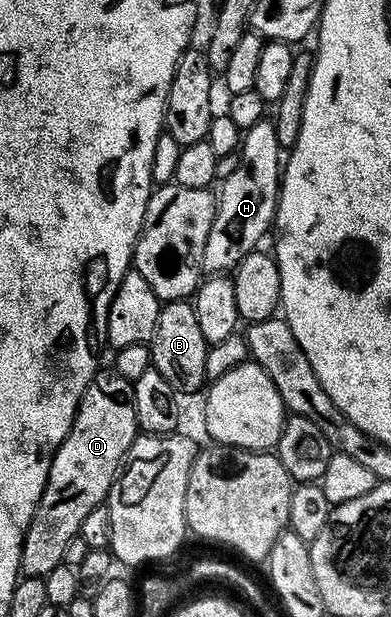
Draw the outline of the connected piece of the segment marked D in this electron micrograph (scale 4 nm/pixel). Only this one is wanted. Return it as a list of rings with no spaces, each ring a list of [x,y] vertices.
[[[98,369],[79,400],[73,423],[63,440],[63,444],[59,444],[59,448],[51,460],[51,468],[47,476],[47,484],[43,488],[43,496],[35,508],[33,519],[25,533],[21,549],[21,574],[24,577],[44,578],[51,572],[51,568],[64,563],[67,544],[71,544],[71,540],[80,535],[83,519],[96,506],[102,505],[108,499],[109,490],[119,477],[125,455],[128,454],[131,444],[138,436],[137,413],[133,403],[133,383],[128,382],[123,376],[119,376],[119,372],[115,369]]]

